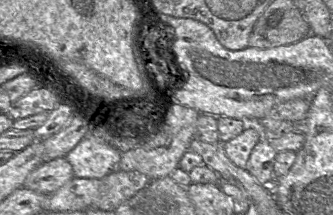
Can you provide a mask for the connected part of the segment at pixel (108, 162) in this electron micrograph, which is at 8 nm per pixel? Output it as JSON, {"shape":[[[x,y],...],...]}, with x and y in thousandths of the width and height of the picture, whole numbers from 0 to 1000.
{"shape":[[[264,623],[195,726],[213,763],[222,823],[261,833],[306,833],[330,800],[354,786],[354,758],[363,740],[363,712],[318,674],[312,660],[294,660],[288,642]]]}

